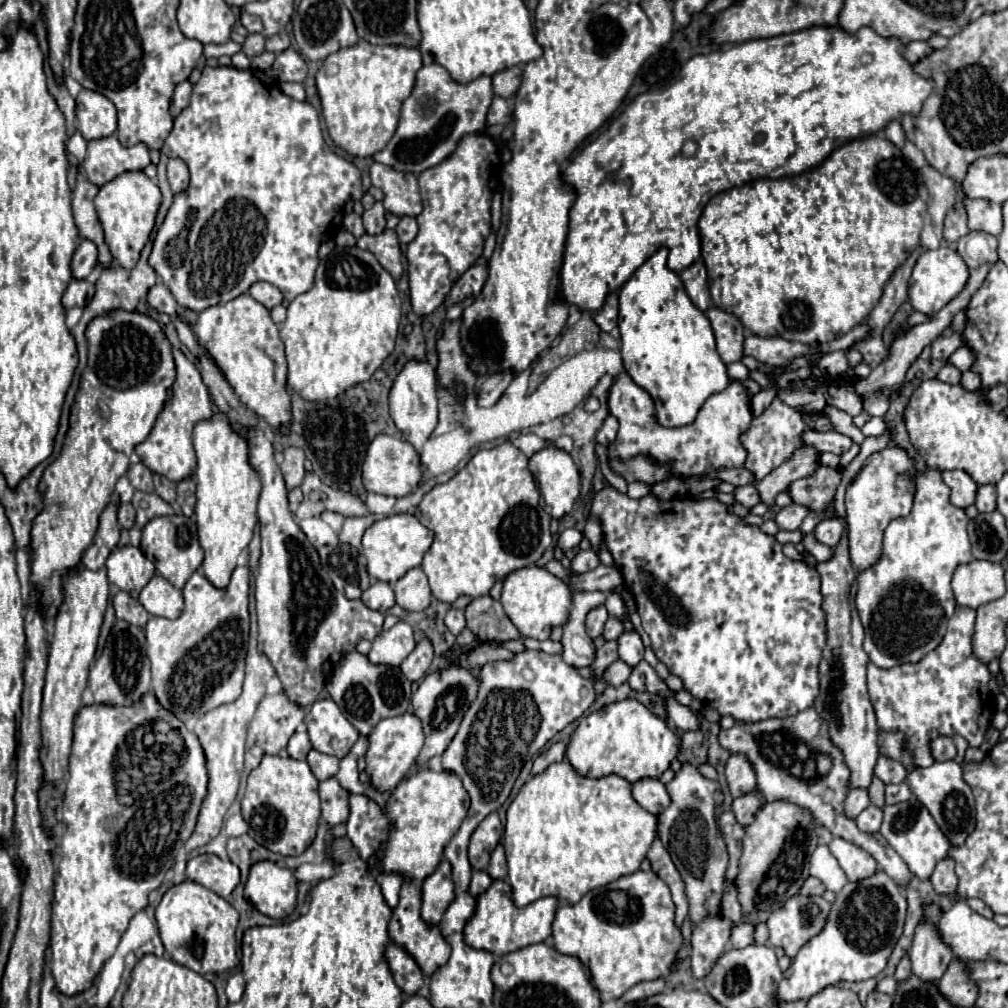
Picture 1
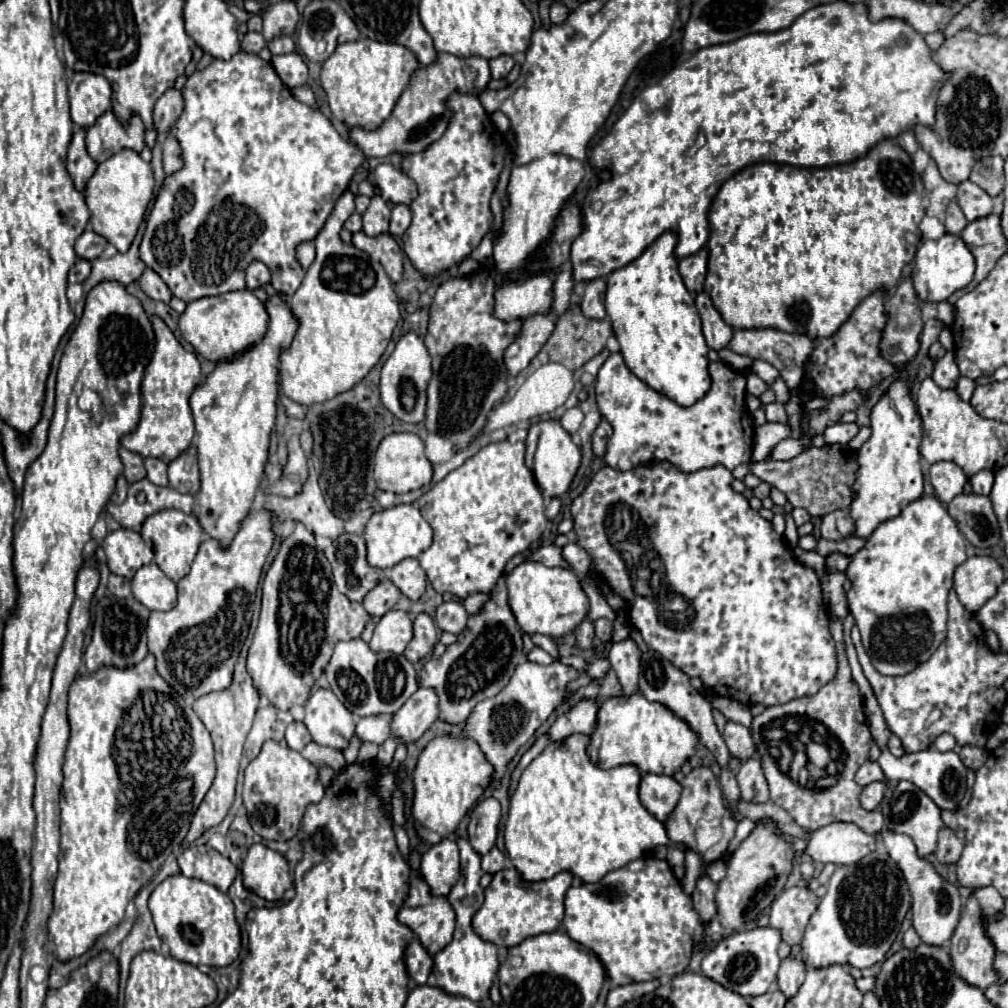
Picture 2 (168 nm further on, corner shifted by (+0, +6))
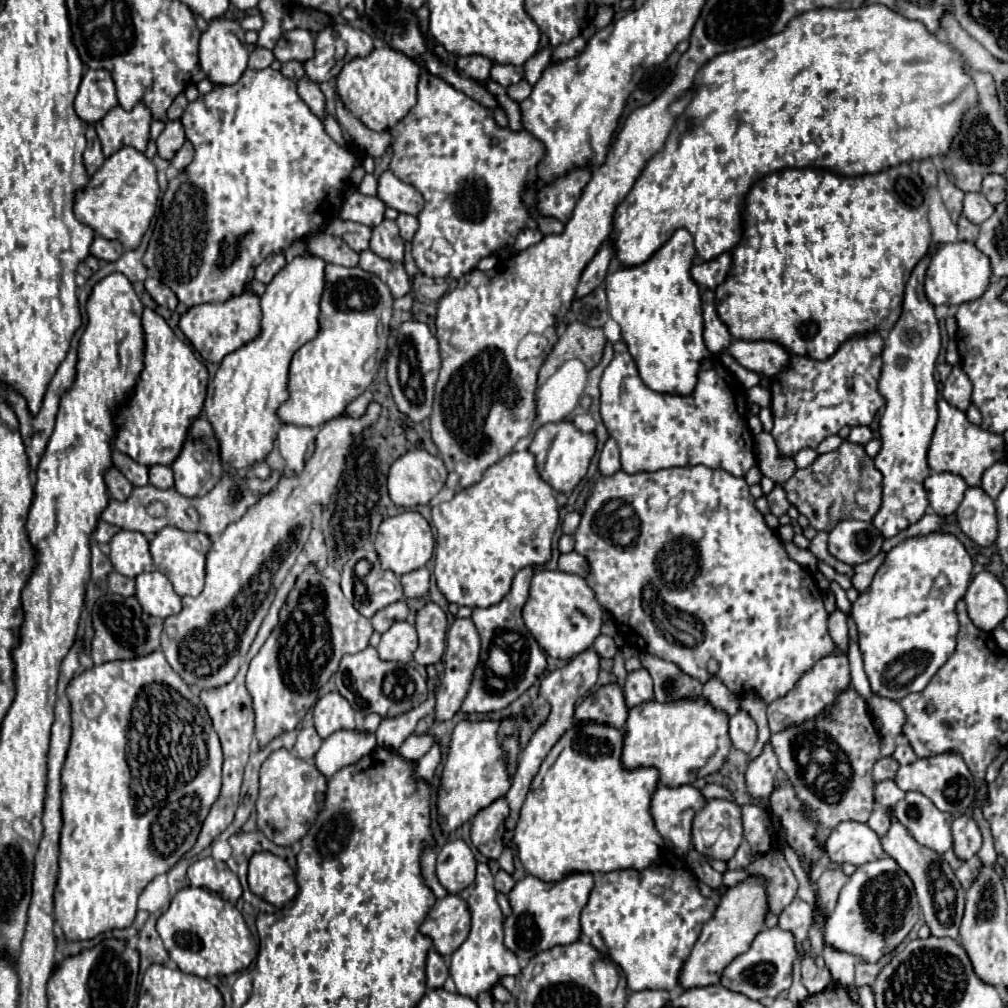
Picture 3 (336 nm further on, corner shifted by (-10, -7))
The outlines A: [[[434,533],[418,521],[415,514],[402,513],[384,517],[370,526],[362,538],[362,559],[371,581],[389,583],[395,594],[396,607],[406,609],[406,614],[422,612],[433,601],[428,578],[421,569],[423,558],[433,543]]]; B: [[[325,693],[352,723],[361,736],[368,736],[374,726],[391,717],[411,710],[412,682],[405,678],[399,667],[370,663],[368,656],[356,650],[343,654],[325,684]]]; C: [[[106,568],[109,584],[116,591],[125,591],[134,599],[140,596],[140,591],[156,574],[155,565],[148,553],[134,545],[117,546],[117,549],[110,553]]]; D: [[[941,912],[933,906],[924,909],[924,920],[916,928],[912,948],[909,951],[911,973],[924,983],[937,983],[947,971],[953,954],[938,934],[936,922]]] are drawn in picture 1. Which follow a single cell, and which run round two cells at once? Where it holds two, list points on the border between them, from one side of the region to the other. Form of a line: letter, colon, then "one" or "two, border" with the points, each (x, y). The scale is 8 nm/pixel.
A: two, border (420, 566), (410, 568), (391, 586)
B: one
C: one
D: one

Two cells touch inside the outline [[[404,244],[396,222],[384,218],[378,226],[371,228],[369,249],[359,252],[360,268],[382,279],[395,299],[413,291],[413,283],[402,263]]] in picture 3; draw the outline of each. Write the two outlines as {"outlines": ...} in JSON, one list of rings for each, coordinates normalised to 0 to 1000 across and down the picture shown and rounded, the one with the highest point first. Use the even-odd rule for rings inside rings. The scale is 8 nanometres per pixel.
{"outlines":[[[[381,216],[375,224],[368,226],[368,238],[366,248],[371,252],[394,260],[400,260],[401,256],[401,239],[397,235],[395,223],[391,218]]],[[[364,247],[356,250],[356,263],[357,266],[379,277],[392,297],[399,296],[410,289],[410,281],[399,260],[377,256],[370,248]]]]}

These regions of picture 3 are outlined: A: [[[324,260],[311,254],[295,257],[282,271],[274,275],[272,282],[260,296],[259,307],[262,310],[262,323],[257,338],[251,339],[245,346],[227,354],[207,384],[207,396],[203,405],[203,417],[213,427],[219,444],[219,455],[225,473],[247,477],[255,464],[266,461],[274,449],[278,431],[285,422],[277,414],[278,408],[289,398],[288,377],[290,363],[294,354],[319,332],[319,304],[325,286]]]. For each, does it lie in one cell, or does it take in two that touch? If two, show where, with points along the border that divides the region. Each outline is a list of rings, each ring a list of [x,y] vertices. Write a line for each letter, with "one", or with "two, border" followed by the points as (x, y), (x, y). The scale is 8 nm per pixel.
A: one

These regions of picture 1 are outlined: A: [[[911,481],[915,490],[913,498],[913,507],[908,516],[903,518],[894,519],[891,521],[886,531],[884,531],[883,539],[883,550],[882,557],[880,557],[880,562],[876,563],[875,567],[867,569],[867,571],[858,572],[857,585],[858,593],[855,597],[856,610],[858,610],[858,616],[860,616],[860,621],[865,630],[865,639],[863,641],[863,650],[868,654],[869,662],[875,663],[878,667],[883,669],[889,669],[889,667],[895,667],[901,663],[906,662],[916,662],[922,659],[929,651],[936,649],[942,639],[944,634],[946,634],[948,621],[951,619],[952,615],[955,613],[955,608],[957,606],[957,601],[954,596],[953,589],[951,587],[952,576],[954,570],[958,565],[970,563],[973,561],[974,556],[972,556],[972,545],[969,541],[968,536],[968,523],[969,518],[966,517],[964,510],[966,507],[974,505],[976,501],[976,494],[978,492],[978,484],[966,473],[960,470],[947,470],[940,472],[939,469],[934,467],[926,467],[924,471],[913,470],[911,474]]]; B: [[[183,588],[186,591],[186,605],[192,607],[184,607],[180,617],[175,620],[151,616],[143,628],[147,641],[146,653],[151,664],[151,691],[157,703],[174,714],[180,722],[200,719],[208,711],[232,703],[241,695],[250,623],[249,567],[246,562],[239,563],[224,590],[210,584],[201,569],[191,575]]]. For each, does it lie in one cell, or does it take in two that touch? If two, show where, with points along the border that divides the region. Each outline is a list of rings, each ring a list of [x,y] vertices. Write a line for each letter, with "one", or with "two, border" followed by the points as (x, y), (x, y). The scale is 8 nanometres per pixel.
A: two, border (941, 472), (941, 478), (950, 490), (949, 500), (954, 505), (964, 509)
B: one

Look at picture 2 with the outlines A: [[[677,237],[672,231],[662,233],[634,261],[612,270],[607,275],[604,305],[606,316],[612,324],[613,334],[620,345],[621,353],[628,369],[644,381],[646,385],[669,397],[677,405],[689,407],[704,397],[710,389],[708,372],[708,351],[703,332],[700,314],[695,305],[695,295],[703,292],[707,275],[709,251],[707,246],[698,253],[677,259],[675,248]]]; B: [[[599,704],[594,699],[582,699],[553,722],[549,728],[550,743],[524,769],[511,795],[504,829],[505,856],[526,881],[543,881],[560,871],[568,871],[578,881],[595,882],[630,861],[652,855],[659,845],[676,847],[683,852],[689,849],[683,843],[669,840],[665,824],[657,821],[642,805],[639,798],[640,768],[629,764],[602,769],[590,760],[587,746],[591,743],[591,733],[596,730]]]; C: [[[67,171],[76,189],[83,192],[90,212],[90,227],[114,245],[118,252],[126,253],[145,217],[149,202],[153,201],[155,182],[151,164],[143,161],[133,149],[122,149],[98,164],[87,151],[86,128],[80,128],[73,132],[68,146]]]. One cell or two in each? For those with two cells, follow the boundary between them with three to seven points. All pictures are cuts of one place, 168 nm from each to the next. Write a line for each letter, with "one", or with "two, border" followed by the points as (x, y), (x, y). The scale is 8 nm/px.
A: two, border (679, 259), (679, 275), (685, 287), (694, 295)
B: two, border (590, 734), (574, 732), (562, 740), (550, 740)
C: two, border (99, 164), (85, 182), (83, 192)

